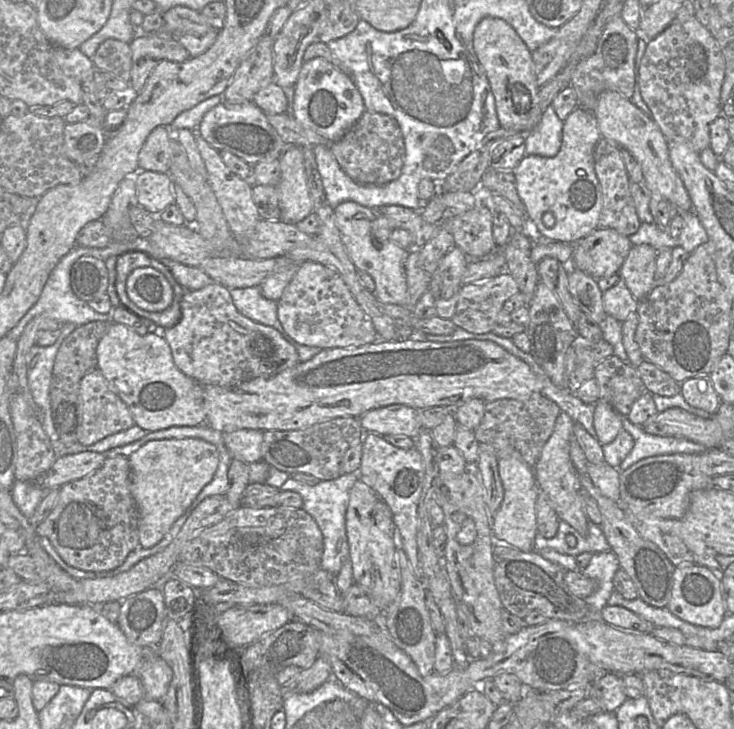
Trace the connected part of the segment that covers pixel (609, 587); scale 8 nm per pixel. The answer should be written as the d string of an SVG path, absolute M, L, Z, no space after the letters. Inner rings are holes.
M612 551L593 553L589 565L581 572L596 581L597 588L593 594L584 599L591 615L599 615L608 605L608 599L614 591L613 578L620 569L619 560Z

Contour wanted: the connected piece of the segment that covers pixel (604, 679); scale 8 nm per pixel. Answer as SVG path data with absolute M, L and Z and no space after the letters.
M607 673L589 686L589 697L604 712L615 713L627 696L623 687L623 676Z

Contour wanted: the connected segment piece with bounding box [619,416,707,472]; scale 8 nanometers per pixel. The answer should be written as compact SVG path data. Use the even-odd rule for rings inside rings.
M622 416L622 430L632 435L634 446L620 464L620 472L645 458L681 453L700 454L707 450L704 445L684 438L649 434L645 432L641 426L633 424L627 416Z

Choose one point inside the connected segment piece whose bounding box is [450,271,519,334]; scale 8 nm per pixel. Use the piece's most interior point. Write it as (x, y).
(478, 304)

